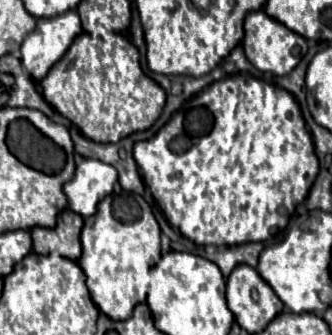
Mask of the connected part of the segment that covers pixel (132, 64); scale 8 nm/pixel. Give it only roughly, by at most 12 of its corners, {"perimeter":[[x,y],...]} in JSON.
{"perimeter":[[119,34],[77,36],[43,98],[93,142],[161,116],[165,90]]}

